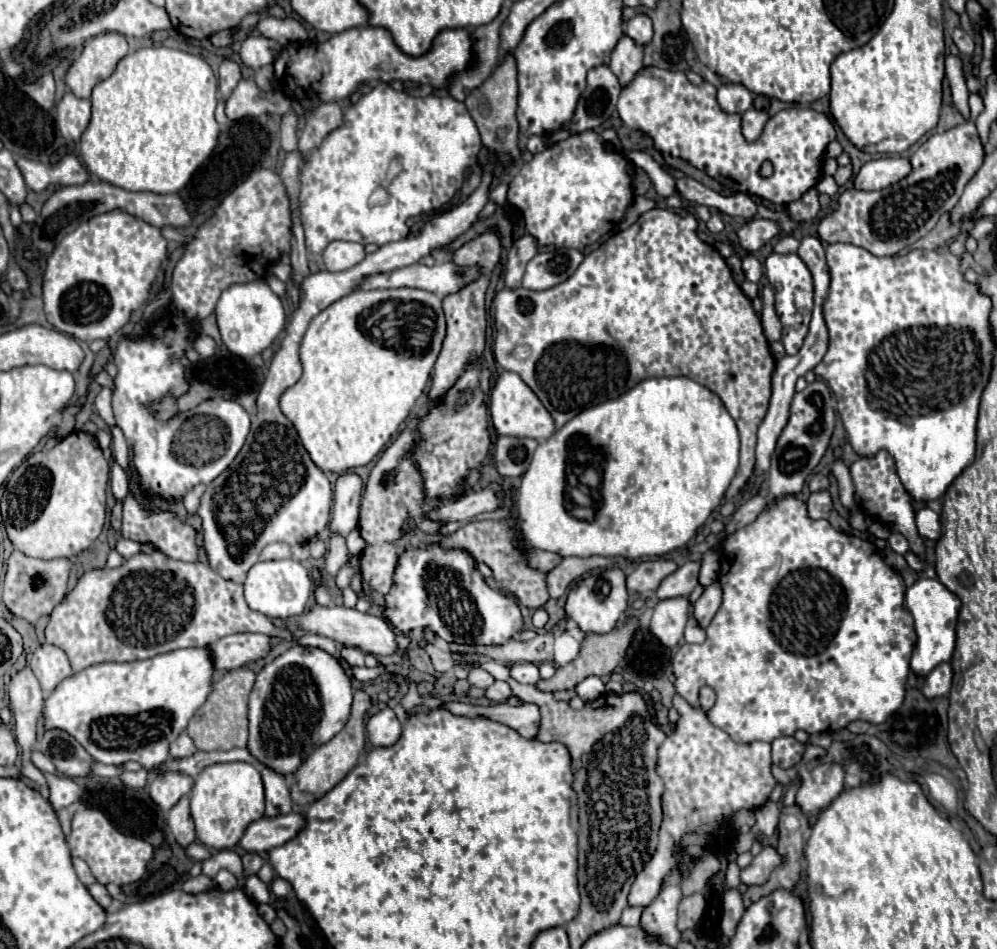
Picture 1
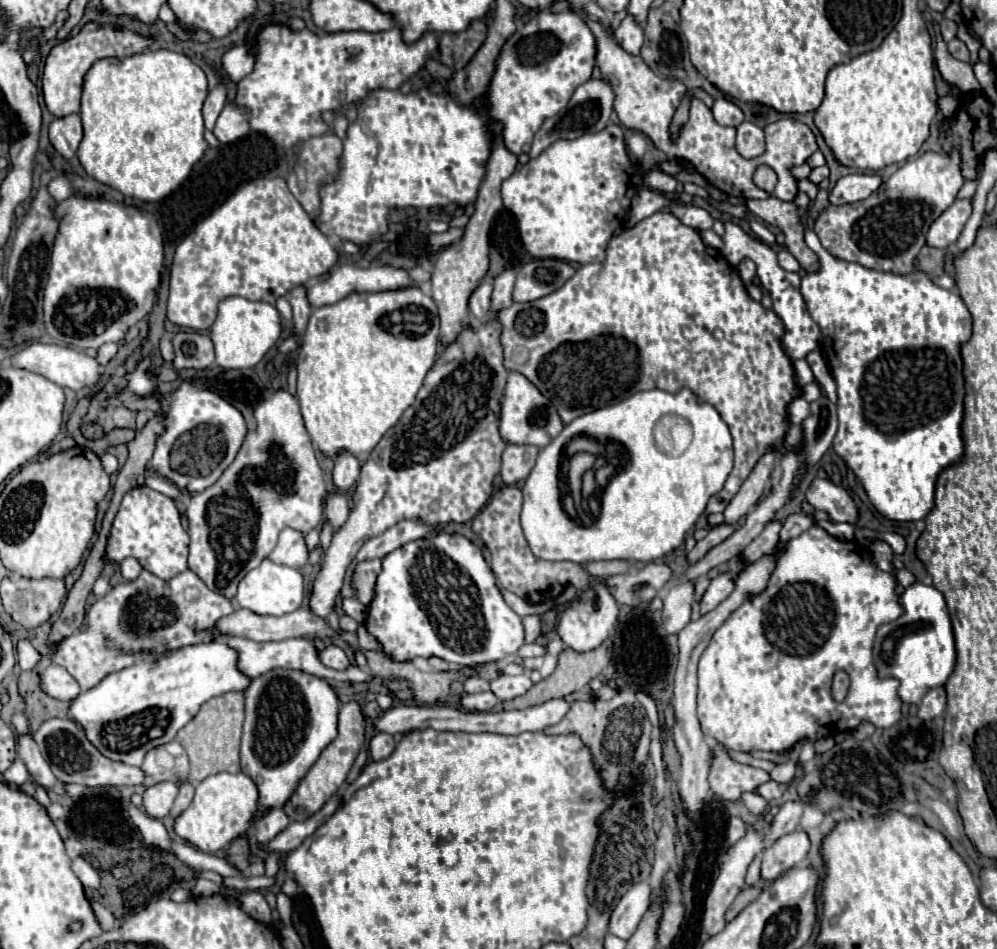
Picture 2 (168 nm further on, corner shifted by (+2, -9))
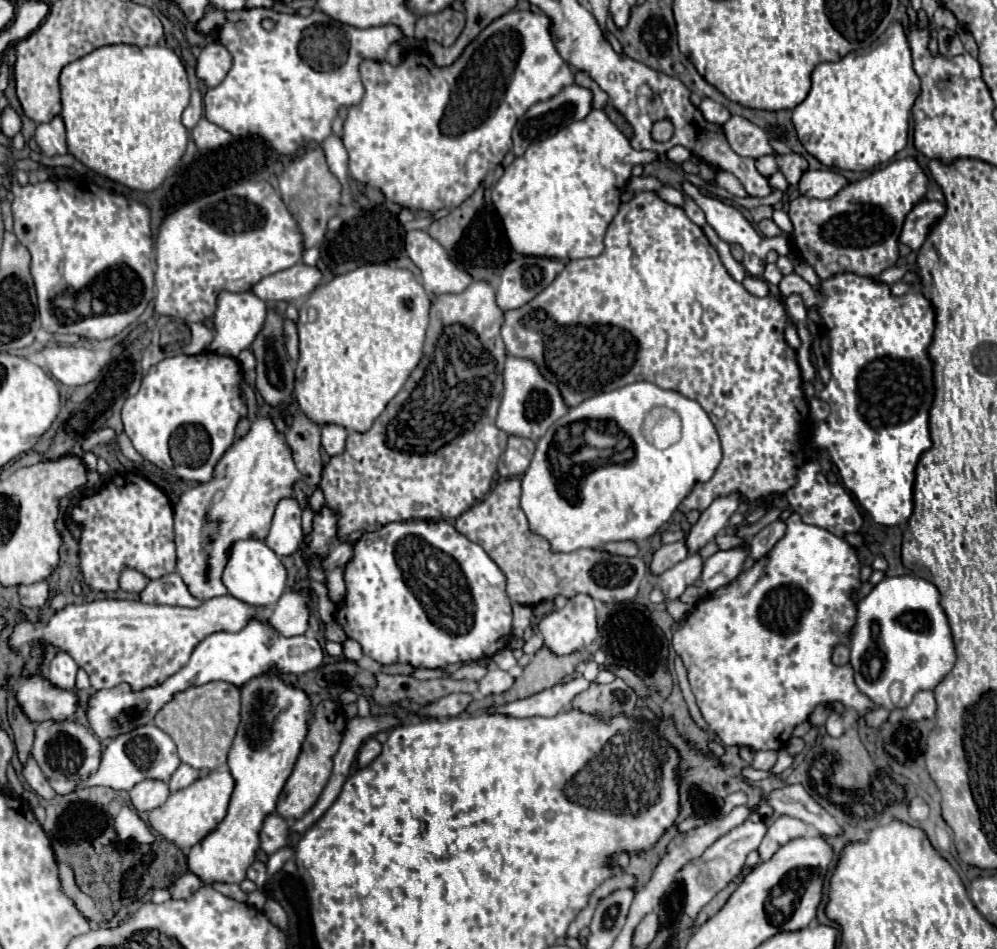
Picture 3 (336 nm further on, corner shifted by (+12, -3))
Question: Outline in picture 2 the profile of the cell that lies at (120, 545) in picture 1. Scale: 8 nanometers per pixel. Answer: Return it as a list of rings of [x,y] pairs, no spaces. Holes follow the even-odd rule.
[[[126,558],[122,564],[120,564],[120,572],[122,572],[122,576],[124,576],[124,580],[136,580],[138,578],[138,574],[142,572],[142,566],[134,560],[134,558]]]

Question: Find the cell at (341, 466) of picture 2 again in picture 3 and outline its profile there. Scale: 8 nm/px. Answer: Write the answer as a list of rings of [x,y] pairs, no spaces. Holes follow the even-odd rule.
[[[322,426],[322,448],[328,456],[340,456],[342,448],[346,448],[346,436],[348,432],[342,426]]]

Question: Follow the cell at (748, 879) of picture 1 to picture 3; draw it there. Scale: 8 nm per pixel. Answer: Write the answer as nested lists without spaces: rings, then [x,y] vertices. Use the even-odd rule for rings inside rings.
[[[780,816],[778,820],[774,820],[770,824],[770,828],[768,828],[768,832],[766,832],[766,836],[764,836],[764,840],[762,840],[760,848],[758,848],[760,860],[762,862],[770,860],[770,856],[774,856],[774,852],[782,844],[786,844],[786,842],[790,842],[794,838],[808,836],[808,834],[810,834],[808,824],[804,824],[804,822],[796,820],[796,818],[790,818],[790,816]]]

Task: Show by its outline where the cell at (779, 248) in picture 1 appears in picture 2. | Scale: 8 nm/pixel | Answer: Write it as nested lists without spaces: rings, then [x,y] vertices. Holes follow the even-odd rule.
[[[784,248],[778,252],[778,264],[780,264],[784,270],[788,270],[788,272],[798,272],[798,270],[800,270],[798,260],[796,260],[788,250],[784,250]]]

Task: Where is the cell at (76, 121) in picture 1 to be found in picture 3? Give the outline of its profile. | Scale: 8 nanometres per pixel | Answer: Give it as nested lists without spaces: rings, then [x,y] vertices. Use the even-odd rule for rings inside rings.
[[[54,116],[46,124],[36,126],[36,142],[40,150],[48,156],[58,156],[58,154],[68,154],[66,148],[66,126],[62,116]]]

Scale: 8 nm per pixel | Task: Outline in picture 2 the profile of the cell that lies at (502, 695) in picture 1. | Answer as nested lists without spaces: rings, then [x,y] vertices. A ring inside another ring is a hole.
[[[488,690],[488,692],[480,692],[480,694],[464,694],[460,698],[460,706],[466,712],[488,712],[494,708],[494,704],[498,702],[498,698]]]

